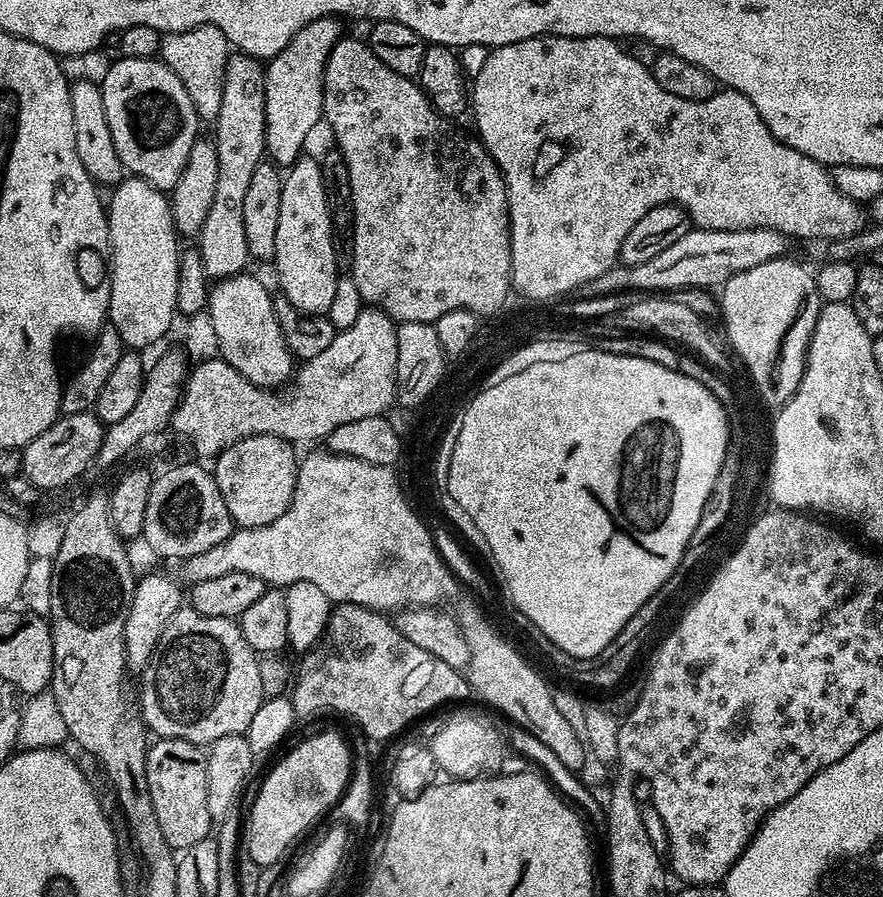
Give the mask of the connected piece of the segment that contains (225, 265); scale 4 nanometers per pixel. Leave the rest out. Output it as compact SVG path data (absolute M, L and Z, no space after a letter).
M232 54L228 57L222 86L222 107L214 121L214 143L218 154L218 174L214 182L214 202L210 202L198 237L198 251L206 274L213 281L241 275L250 264L246 230L242 230L242 205L254 170L265 159L266 90L265 65L253 56Z

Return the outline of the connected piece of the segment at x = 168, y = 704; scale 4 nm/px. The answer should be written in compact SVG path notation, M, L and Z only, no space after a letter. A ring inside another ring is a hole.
M181 606L176 613L170 618L170 622L166 622L166 630L162 630L162 638L158 638L158 646L154 646L154 654L148 659L148 665L142 669L144 676L140 680L140 700L138 696L138 707L141 716L144 717L144 723L149 733L155 734L157 737L178 738L185 740L191 744L207 746L215 742L218 738L226 736L238 736L247 733L250 721L253 720L254 714L258 714L258 710L264 705L266 695L263 692L262 681L259 674L258 654L246 642L246 638L242 638L242 630L236 620L227 620L226 618L206 618L206 614L198 614L198 610L194 610L190 606Z

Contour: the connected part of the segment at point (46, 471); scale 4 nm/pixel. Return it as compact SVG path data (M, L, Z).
M95 411L82 414L61 415L45 432L38 434L22 450L20 470L23 476L41 490L64 488L71 480L76 480L89 467L93 467L96 454L102 444L105 425L101 424Z

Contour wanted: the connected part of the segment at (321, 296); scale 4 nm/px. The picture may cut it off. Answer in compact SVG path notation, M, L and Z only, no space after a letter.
M301 158L287 169L282 180L282 206L278 209L278 238L276 239L276 276L280 279L279 291L303 315L323 316L331 313L336 300L336 248L332 245L334 229L328 209L326 190L322 186L322 170L319 159Z

